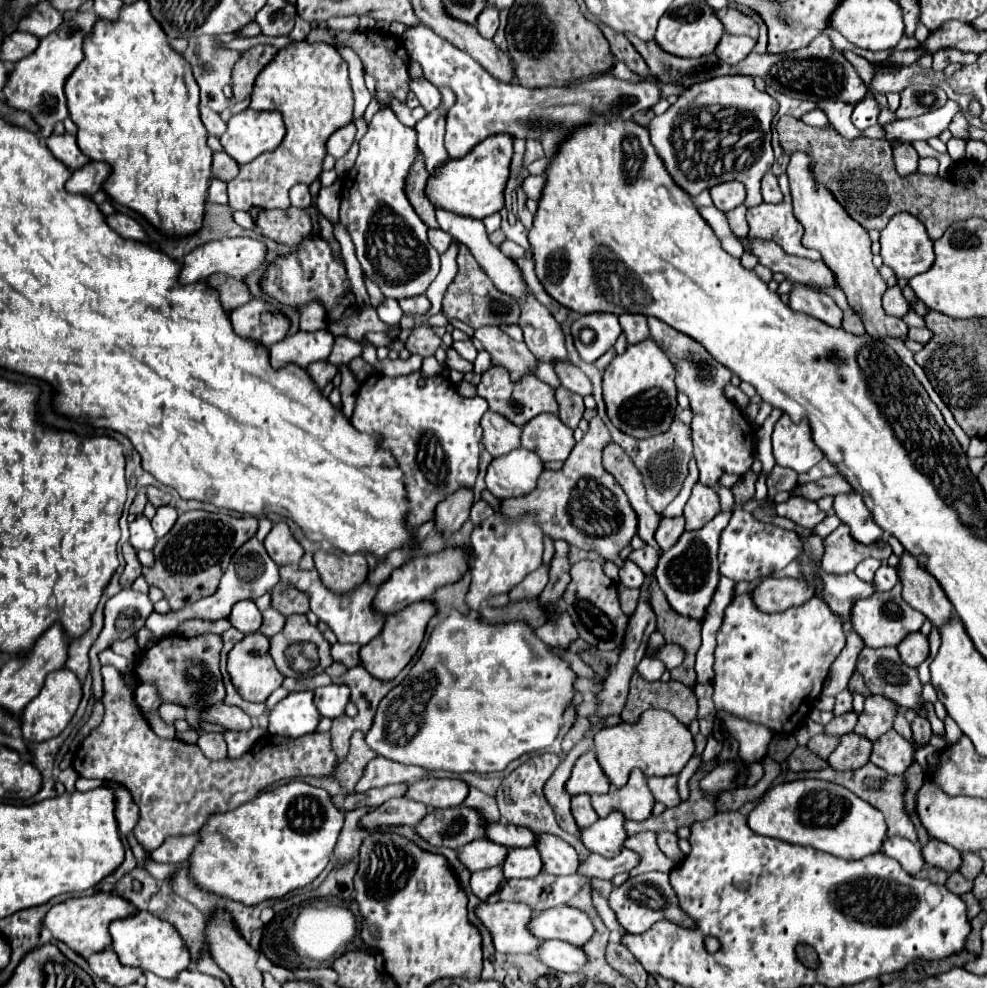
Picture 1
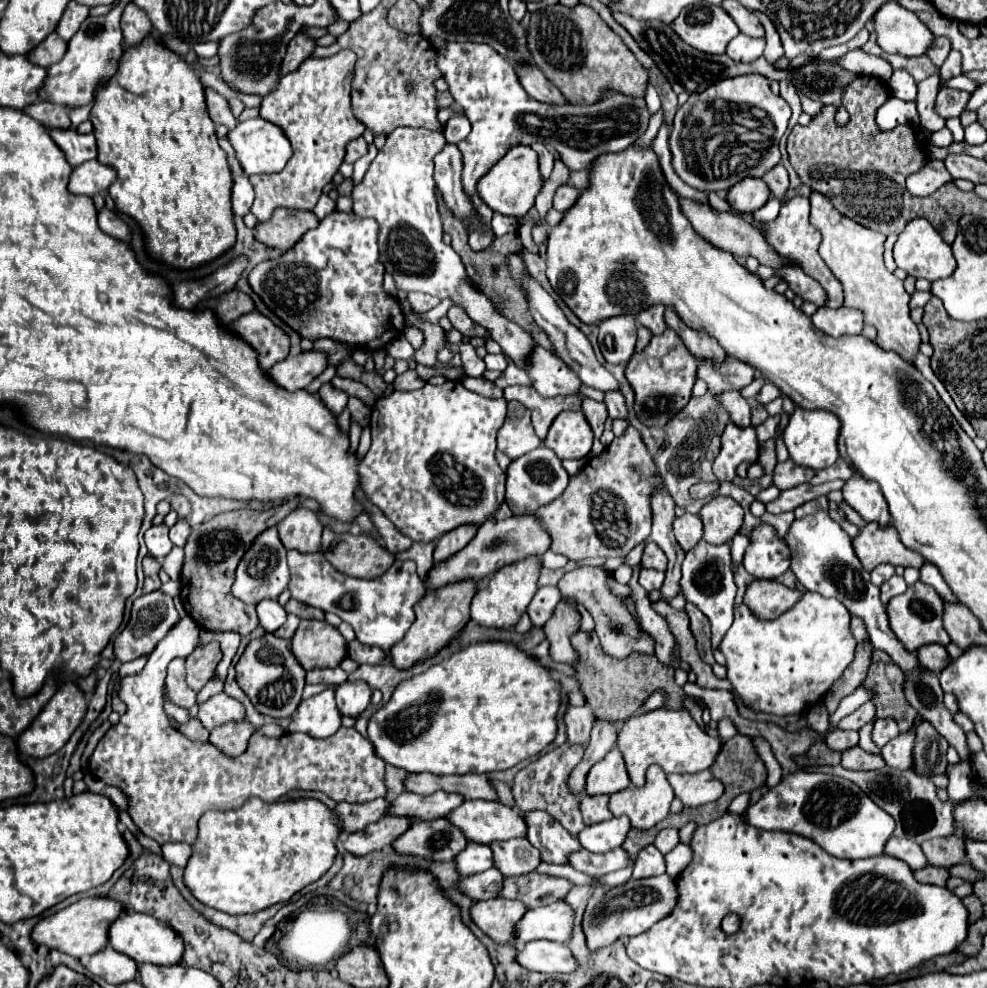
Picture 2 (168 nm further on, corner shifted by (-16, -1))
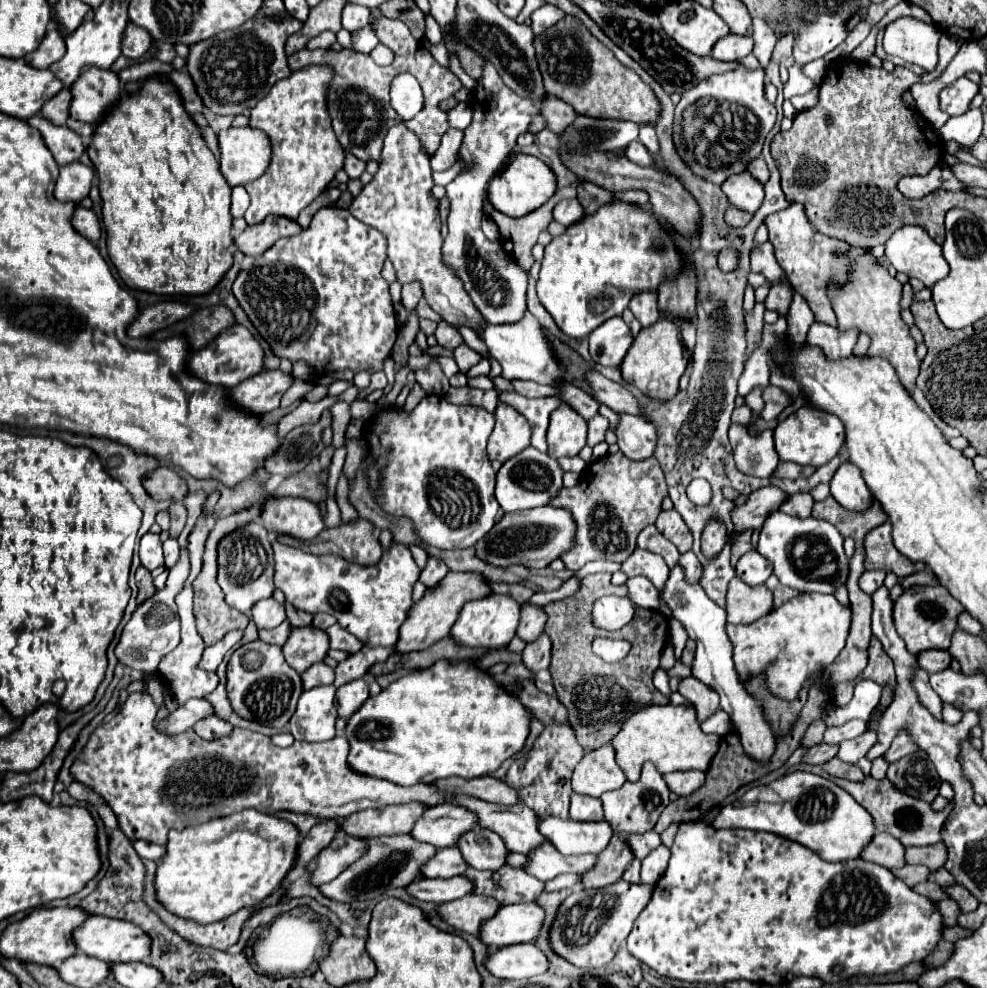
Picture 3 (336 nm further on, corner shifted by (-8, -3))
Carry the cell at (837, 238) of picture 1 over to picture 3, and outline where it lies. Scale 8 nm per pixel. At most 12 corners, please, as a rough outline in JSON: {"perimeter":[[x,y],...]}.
{"perimeter":[[848,250],[828,284],[838,328],[872,338],[912,392],[916,342],[900,318],[902,284],[868,250]]}

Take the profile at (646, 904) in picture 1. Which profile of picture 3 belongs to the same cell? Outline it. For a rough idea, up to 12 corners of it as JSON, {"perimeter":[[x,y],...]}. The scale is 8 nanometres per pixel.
{"perimeter":[[624,880],[576,890],[550,944],[580,968],[612,960],[652,898]]}

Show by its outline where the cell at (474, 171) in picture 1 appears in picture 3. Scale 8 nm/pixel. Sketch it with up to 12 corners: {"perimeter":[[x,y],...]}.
{"perimeter":[[514,154],[488,184],[506,216],[540,208],[556,190],[536,156]]}

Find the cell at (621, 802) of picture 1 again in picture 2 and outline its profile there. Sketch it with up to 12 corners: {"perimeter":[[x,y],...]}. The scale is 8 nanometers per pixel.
{"perimeter":[[652,764],[644,786],[610,796],[610,812],[648,830],[668,816],[674,792]]}

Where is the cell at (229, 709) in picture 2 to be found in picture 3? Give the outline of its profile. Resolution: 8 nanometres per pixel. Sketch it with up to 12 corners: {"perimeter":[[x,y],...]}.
{"perimeter":[[206,698],[178,706],[160,728],[180,734],[212,716]]}

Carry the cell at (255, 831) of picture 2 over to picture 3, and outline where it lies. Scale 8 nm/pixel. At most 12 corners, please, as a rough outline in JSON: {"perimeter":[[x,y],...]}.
{"perimeter":[[252,808],[168,834],[158,900],[212,924],[272,896],[300,830]]}

